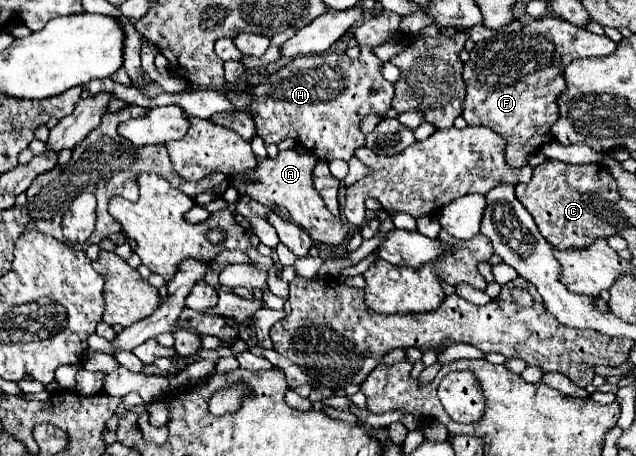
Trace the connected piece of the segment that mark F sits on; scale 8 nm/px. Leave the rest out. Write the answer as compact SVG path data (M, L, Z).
M545 16L533 20L531 24L523 26L521 32L511 34L495 34L491 38L491 54L489 64L465 64L463 78L467 82L467 96L463 104L463 118L469 126L487 126L505 140L505 162L511 168L519 168L527 164L527 156L537 152L541 144L551 142L551 124L559 118L559 110L555 104L557 94L565 88L563 68L575 60L585 56L607 56L617 48L617 44L609 36L599 36L569 24L557 16Z

